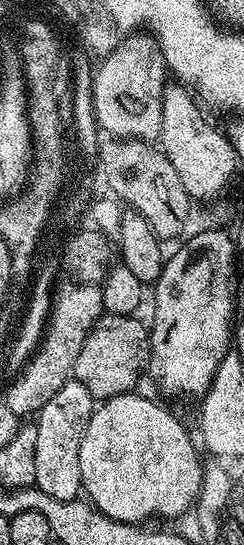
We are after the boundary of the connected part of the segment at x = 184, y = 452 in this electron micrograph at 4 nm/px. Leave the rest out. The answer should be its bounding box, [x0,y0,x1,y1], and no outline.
[79,391,203,523]

